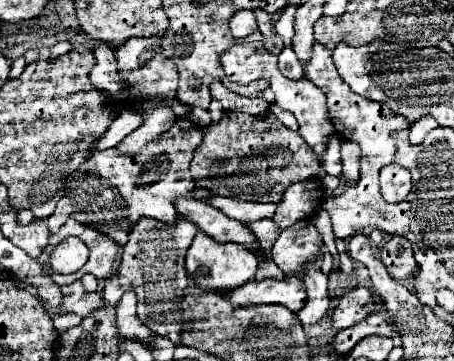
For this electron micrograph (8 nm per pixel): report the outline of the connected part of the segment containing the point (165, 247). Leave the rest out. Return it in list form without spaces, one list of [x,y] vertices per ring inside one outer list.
[[[153,218],[139,220],[139,224],[133,226],[129,242],[123,248],[123,264],[105,282],[105,304],[115,306],[125,290],[133,290],[139,296],[137,314],[141,322],[149,326],[155,334],[167,336],[173,344],[181,344],[181,334],[185,330],[181,302],[185,298],[185,286],[189,286],[185,272],[185,250],[189,248],[197,232],[197,224],[185,218],[181,218],[177,224],[167,224]]]

